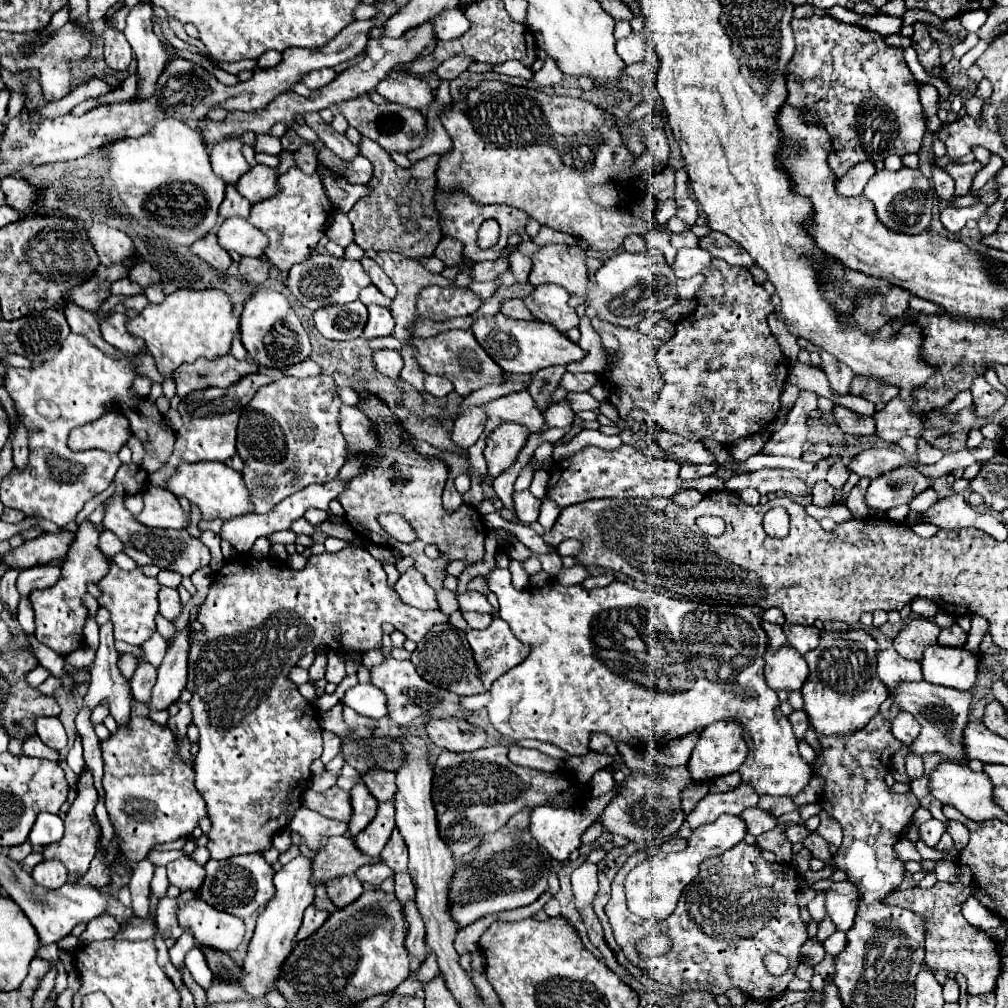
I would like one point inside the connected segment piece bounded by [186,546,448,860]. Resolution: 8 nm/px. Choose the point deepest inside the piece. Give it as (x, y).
(258, 736)

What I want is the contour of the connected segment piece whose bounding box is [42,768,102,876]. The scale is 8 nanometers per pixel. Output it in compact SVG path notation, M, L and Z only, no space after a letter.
M84 768L84 772L78 776L76 800L72 802L72 808L64 818L64 826L66 826L64 838L58 844L46 846L44 852L42 852L46 860L60 860L66 866L68 874L84 876L88 872L88 868L90 868L90 862L94 860L94 856L98 852L98 842L102 838L102 828L100 828L100 824L96 824L96 814L94 814L96 802L98 802L98 792L94 788L92 772L88 768Z

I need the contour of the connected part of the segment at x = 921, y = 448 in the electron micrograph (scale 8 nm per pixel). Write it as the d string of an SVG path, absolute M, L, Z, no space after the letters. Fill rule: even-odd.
M918 438L917 456L921 464L932 465L938 462L943 456L945 451L930 446L923 438Z

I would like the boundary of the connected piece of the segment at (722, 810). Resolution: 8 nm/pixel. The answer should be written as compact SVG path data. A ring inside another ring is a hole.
M740 784L736 790L722 794L708 794L698 802L698 806L686 816L690 828L698 828L702 824L718 820L722 814L740 814L750 806L758 804L758 792L750 784Z

